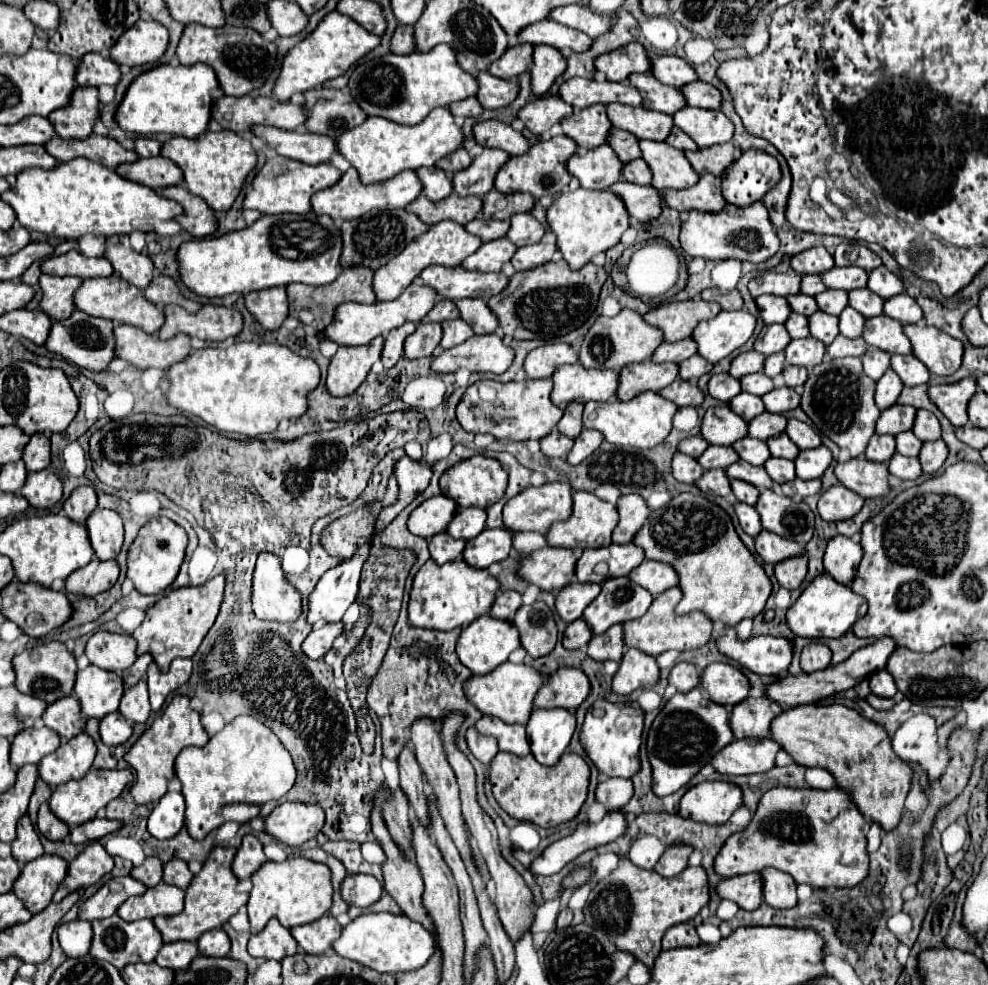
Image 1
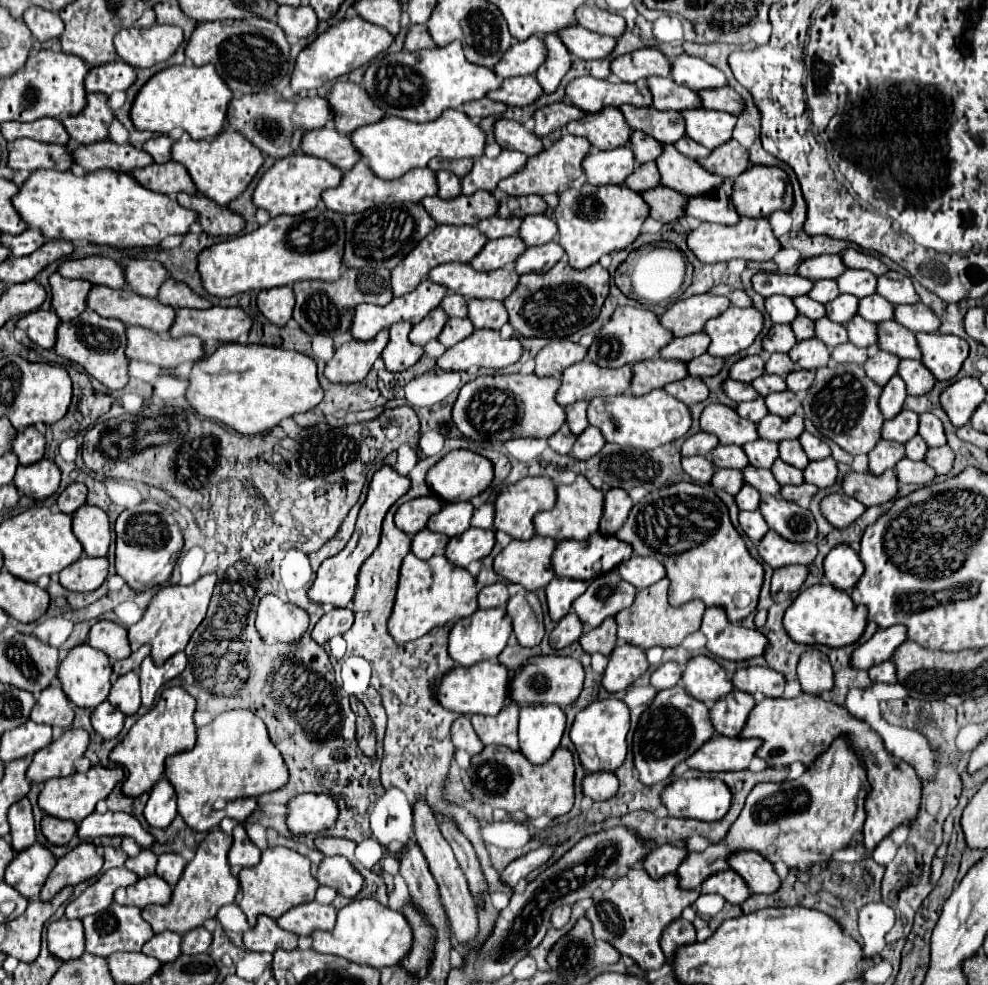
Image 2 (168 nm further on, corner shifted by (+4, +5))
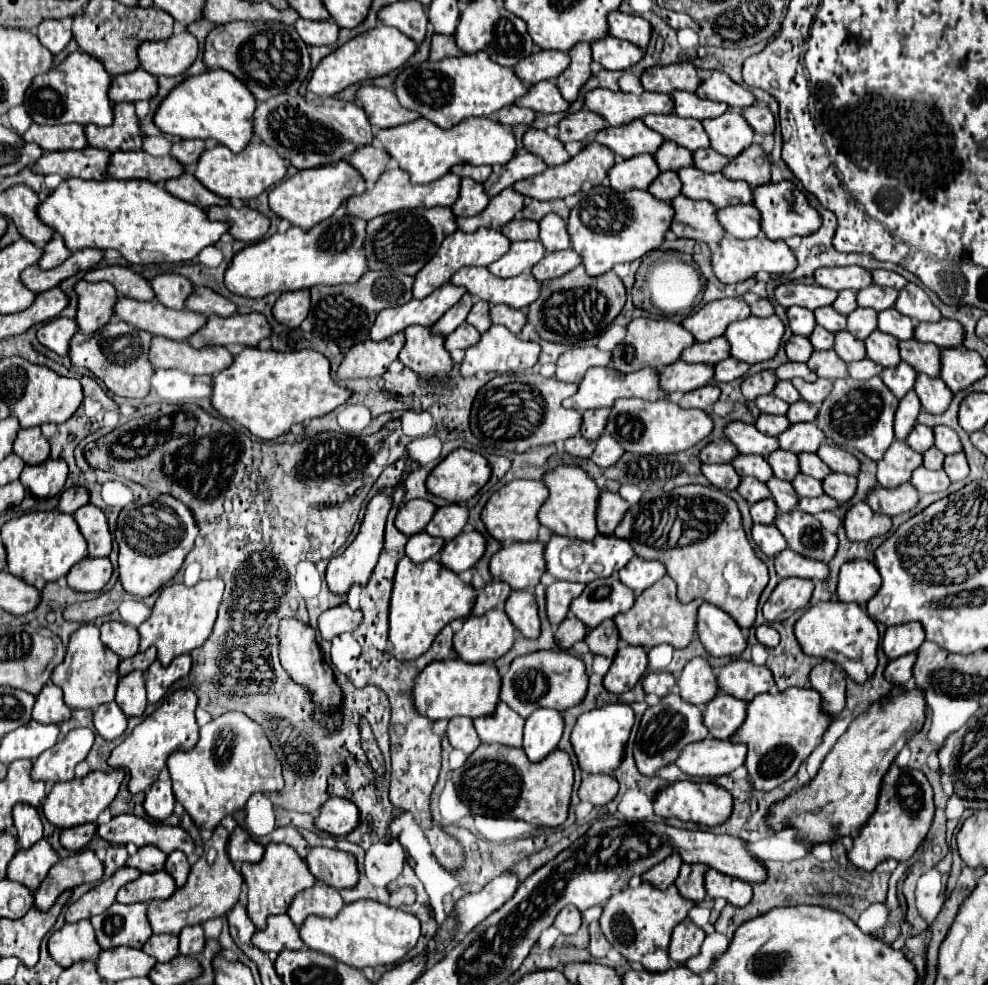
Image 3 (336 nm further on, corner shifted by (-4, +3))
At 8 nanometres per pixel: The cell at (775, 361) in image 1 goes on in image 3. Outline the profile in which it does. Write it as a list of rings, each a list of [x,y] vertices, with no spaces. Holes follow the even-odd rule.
[[[793,361],[781,365],[781,367],[777,369],[777,377],[779,377],[779,379],[795,379],[795,377],[801,377],[801,379],[805,379],[805,381],[815,381],[815,379],[817,379],[817,375],[811,373],[805,363],[793,363]]]

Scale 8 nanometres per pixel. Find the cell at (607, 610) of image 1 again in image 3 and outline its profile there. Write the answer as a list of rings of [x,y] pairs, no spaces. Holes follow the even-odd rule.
[[[617,575],[595,579],[585,585],[583,593],[573,599],[569,611],[587,627],[597,627],[605,619],[613,619],[633,607],[635,595],[625,587]]]

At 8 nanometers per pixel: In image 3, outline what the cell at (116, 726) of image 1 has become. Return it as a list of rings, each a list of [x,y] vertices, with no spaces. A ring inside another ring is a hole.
[[[111,701],[111,703],[107,703],[107,705],[97,709],[97,713],[93,715],[93,723],[95,723],[97,733],[103,739],[111,741],[111,739],[123,735],[125,727],[127,727],[127,717],[119,709],[119,705],[115,701]]]

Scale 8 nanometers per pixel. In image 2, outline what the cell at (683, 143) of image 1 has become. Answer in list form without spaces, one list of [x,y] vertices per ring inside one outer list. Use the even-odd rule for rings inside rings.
[[[683,137],[683,139],[679,139],[677,143],[675,143],[675,149],[679,151],[679,153],[683,153],[685,157],[689,157],[689,159],[699,159],[699,157],[707,157],[711,151],[709,149],[705,149],[703,145],[699,145],[699,143],[695,143],[691,137]]]

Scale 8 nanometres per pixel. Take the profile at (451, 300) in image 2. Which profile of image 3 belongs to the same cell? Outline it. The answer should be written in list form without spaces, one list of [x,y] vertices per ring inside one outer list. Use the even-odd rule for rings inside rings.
[[[477,301],[467,317],[467,323],[471,323],[473,327],[477,327],[481,333],[485,333],[493,323],[491,323],[491,317],[489,317],[489,309],[491,305],[487,301]]]

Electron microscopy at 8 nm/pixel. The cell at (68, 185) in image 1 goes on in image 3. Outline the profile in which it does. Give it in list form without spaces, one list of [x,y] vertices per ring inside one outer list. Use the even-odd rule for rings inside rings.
[[[107,177],[105,181],[67,179],[41,203],[39,219],[57,233],[61,233],[67,247],[73,251],[85,247],[117,249],[129,263],[137,263],[137,265],[193,261],[203,247],[215,245],[229,231],[227,223],[209,221],[201,207],[173,197],[163,185],[155,185],[143,179],[131,179],[131,181],[119,181],[111,177]]]

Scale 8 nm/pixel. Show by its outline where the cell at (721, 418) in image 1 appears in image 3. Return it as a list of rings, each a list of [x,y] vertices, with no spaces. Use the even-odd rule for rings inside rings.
[[[733,421],[725,429],[729,441],[739,449],[743,455],[761,455],[767,457],[779,449],[779,441],[775,437],[767,437],[757,431],[755,425],[747,425],[741,421]]]

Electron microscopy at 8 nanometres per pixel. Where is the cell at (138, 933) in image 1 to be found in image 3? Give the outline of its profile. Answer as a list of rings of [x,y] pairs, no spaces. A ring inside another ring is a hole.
[[[113,903],[101,915],[91,917],[91,923],[101,949],[113,949],[119,945],[141,949],[153,935],[147,921],[147,905],[143,903]]]

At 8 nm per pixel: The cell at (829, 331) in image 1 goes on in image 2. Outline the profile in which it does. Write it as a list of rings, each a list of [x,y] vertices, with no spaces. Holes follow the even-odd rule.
[[[821,317],[819,321],[815,321],[815,337],[821,339],[829,349],[833,349],[835,345],[847,341],[847,331],[843,325],[833,323],[827,317]]]

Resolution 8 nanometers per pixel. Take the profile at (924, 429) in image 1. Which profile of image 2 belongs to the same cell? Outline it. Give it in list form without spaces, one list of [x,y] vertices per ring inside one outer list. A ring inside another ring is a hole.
[[[933,413],[919,415],[919,435],[927,441],[929,447],[941,447],[947,443],[945,433],[943,433],[943,425]]]

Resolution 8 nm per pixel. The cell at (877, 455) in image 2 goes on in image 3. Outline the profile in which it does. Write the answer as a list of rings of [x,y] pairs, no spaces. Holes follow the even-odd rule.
[[[895,441],[895,443],[891,443],[891,447],[885,451],[883,459],[877,461],[877,481],[879,481],[879,485],[885,487],[885,489],[895,489],[895,487],[899,487],[899,485],[903,485],[903,483],[909,483],[911,473],[913,473],[917,467],[921,467],[921,465],[923,465],[923,455],[921,455],[921,453],[913,451],[905,441]]]

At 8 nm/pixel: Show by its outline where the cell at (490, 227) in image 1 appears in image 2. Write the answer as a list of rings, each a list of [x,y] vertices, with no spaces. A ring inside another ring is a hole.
[[[487,217],[483,221],[479,221],[477,229],[487,237],[487,239],[499,239],[499,237],[507,237],[507,235],[517,235],[517,229],[521,225],[519,217],[511,217],[511,219],[503,219],[503,217]]]

